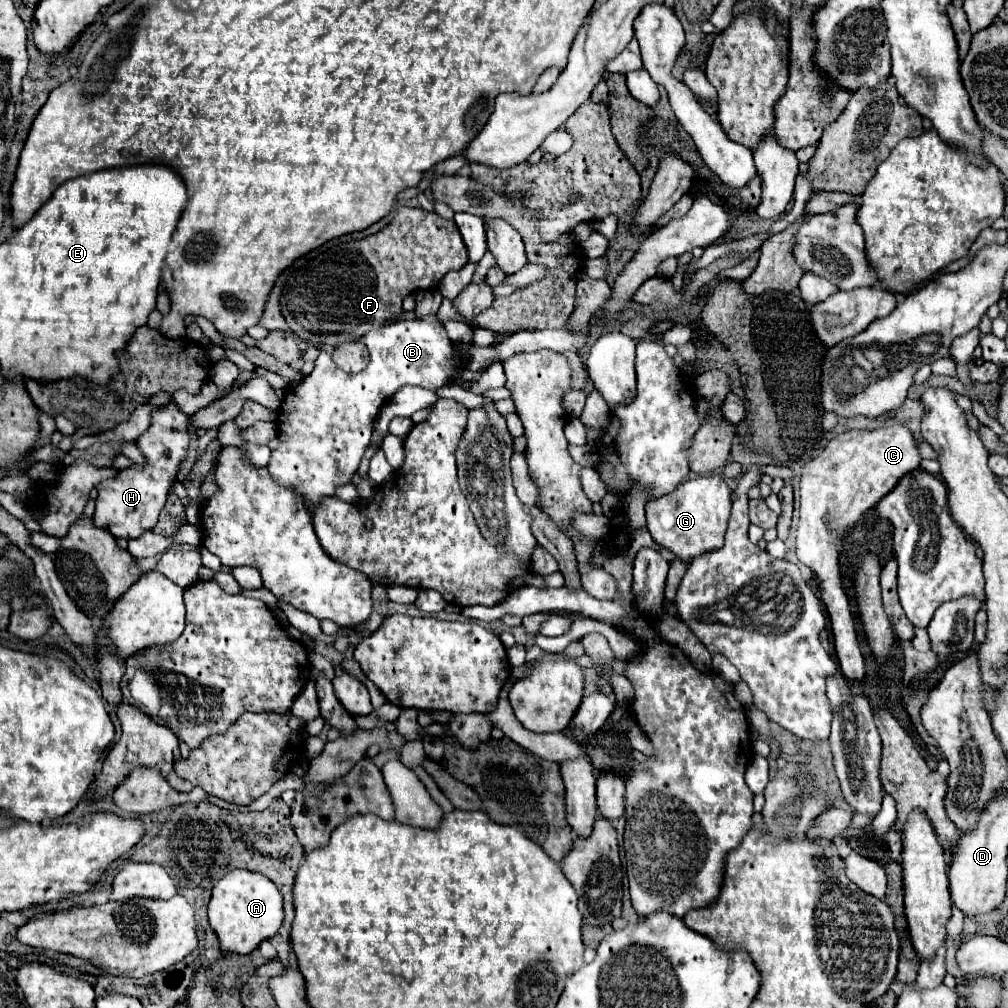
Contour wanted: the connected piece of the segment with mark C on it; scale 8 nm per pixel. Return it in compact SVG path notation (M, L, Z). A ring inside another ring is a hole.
M896 423L874 431L846 431L834 437L818 459L812 459L802 469L800 477L800 521L796 531L796 555L808 565L820 587L820 599L830 617L834 637L834 651L840 671L846 679L864 677L864 657L858 645L850 601L842 587L840 577L840 543L846 531L860 521L894 485L920 465L920 453L912 433Z

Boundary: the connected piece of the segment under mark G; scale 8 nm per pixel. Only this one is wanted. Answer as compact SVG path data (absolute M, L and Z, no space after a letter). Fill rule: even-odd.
M696 477L678 485L670 495L648 499L646 523L652 539L672 551L682 563L690 563L702 553L720 549L730 517L730 493L732 489L726 485L724 477Z

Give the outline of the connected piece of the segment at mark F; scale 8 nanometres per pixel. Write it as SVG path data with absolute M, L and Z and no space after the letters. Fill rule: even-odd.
M398 207L394 221L376 235L350 243L328 243L304 255L290 269L286 269L282 273L282 315L292 333L310 345L336 347L348 341L358 341L372 331L372 327L382 327L396 321L400 317L400 303L406 295L420 289L436 289L448 271L462 269L466 263L466 245L454 221L446 221L438 213L428 213L424 209Z

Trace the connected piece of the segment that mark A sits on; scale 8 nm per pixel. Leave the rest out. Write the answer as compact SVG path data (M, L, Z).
M236 869L224 875L212 889L212 899L208 903L208 919L214 929L220 947L230 953L248 955L262 941L274 937L282 925L284 909L282 895L278 887L264 875L246 869Z

